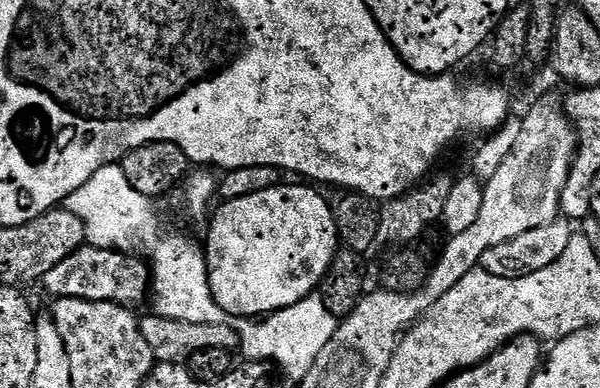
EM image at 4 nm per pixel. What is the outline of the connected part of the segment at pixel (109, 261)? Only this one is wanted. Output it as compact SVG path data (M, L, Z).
M83 245L79 251L72 253L72 257L64 257L64 261L48 272L40 283L46 286L50 297L135 305L145 295L147 298L152 272L141 258L133 254Z

